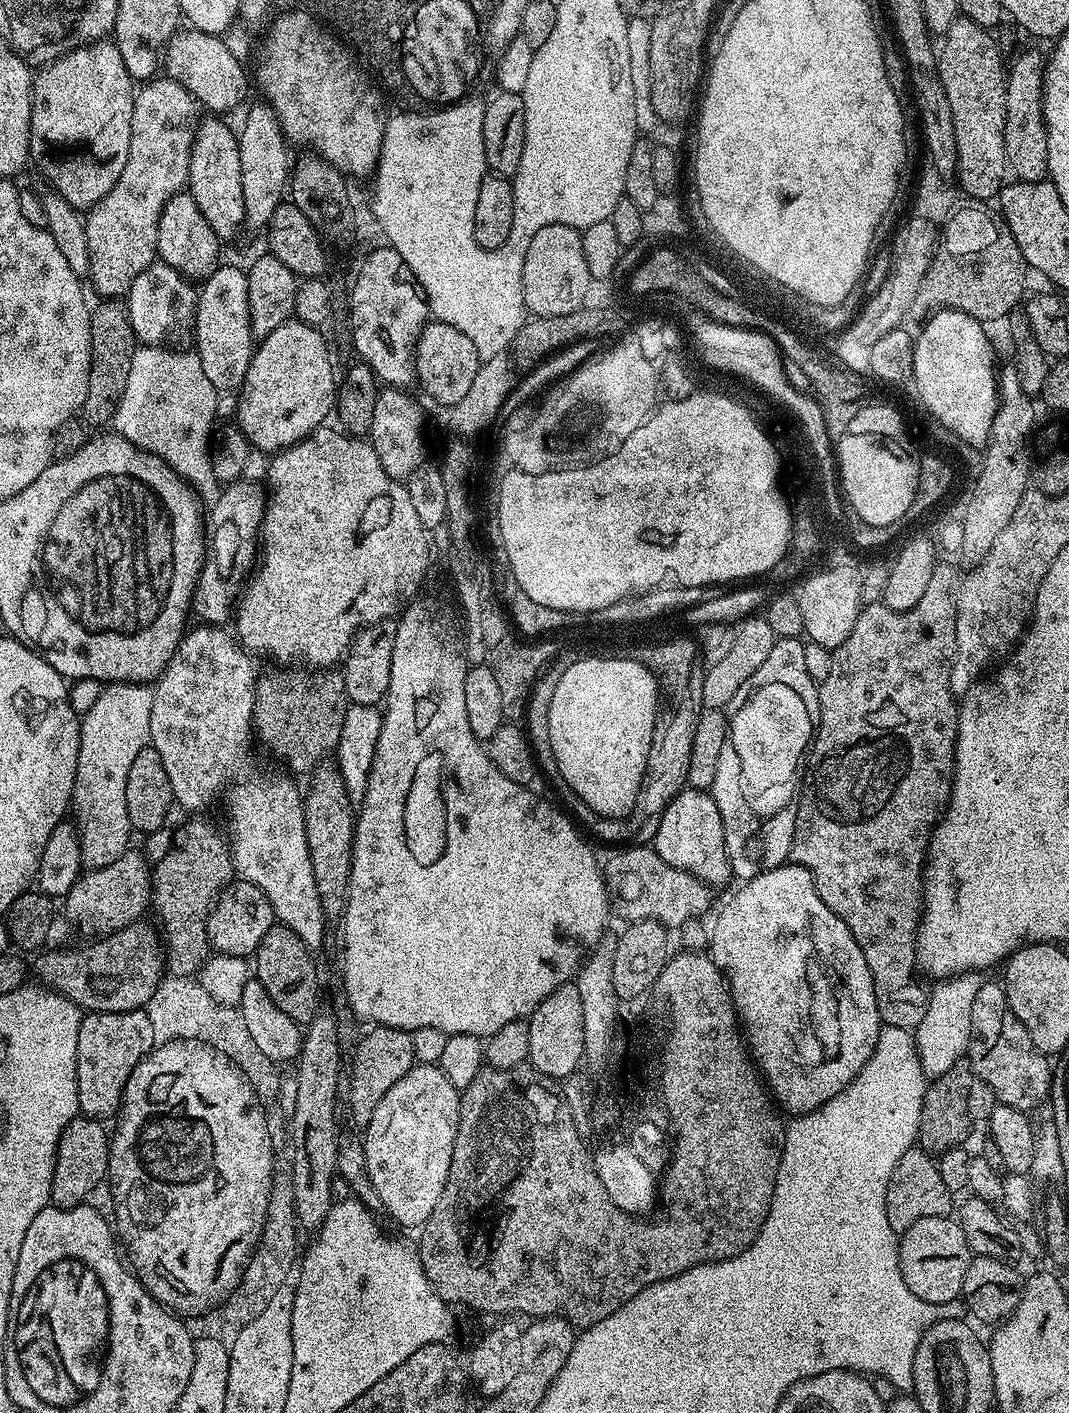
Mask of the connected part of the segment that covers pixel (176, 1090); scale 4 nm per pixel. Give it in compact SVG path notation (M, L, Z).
M173 1043L169 1044L168 1048L152 1050L144 1057L144 1059L138 1062L138 1066L132 1071L131 1077L127 1082L127 1089L126 1106L124 1107L124 1129L120 1133L111 1136L108 1145L108 1170L106 1173L106 1179L112 1186L112 1208L114 1209L114 1213L116 1212L116 1220L114 1216L115 1231L118 1233L119 1239L122 1241L123 1247L124 1244L128 1247L128 1256L126 1252L126 1260L130 1265L131 1271L134 1273L136 1279L140 1281L141 1286L143 1286L159 1304L164 1305L165 1308L176 1314L185 1314L187 1310L191 1308L205 1309L212 1305L212 1300L219 1300L222 1293L228 1292L228 1287L230 1287L231 1284L235 1284L236 1276L238 1274L238 1262L244 1261L246 1250L252 1244L254 1234L260 1229L262 1206L266 1202L266 1197L268 1196L268 1132L263 1130L260 1108L254 1107L254 1102L252 1101L253 1087L246 1082L246 1077L242 1074L242 1070L240 1070L230 1058L218 1054L218 1050L214 1046L201 1044L198 1048L192 1048L184 1044Z

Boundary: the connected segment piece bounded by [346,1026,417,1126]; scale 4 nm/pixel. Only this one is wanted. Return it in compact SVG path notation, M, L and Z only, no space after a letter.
M383 1026L368 1031L372 1032L365 1034L352 1060L352 1077L346 1080L346 1104L352 1107L352 1120L359 1126L366 1126L370 1122L386 1090L390 1090L390 1086L394 1086L394 1082L398 1082L398 1078L402 1078L402 1074L409 1072L413 1064L417 1063L411 1032Z

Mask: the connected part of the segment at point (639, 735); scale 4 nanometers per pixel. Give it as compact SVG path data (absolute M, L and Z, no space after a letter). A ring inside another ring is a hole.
M588 656L585 660L576 660L567 669L566 667L561 671L560 677L558 678L558 686L554 686L554 694L550 698L550 714L548 715L548 741L552 747L552 753L554 754L554 762L558 766L560 771L560 780L569 788L574 790L574 794L578 798L582 798L582 802L586 802L586 806L590 806L590 810L594 810L596 815L605 816L606 818L614 818L615 820L622 820L625 816L631 814L631 812L636 811L636 802L640 799L640 794L644 786L644 777L648 770L648 755L650 754L650 742L654 738L654 726L656 725L656 718L658 715L658 707L656 708L656 703L659 702L661 696L662 700L662 688L658 683L658 677L647 664L641 662L639 659L633 658L633 660L615 660L612 656Z

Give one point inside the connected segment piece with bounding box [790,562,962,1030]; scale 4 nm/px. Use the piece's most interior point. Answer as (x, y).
(880, 765)

